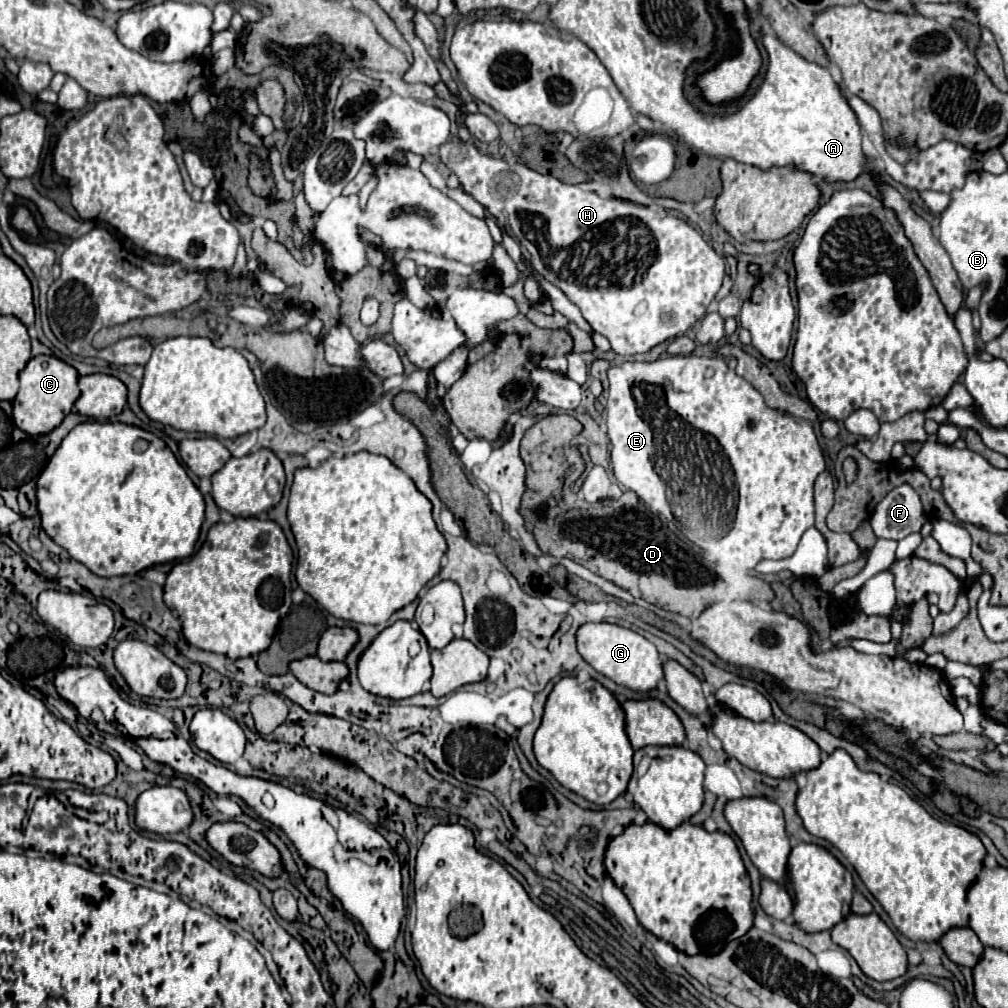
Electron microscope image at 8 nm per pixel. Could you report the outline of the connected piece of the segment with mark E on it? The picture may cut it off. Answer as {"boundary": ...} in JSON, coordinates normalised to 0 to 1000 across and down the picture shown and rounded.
{"boundary":[[[658,353],[648,359],[618,359],[614,363],[604,365],[604,401],[602,401],[602,433],[606,438],[606,462],[608,470],[614,480],[622,486],[628,486],[648,508],[658,510],[664,518],[672,520],[674,526],[699,548],[707,550],[709,554],[735,562],[735,563],[749,563],[755,556],[773,556],[783,554],[797,528],[807,522],[807,478],[813,468],[818,466],[818,454],[813,444],[811,433],[807,423],[797,417],[789,417],[781,411],[775,411],[763,405],[757,393],[735,373],[729,371],[721,363],[717,355],[699,355],[699,353]]]}

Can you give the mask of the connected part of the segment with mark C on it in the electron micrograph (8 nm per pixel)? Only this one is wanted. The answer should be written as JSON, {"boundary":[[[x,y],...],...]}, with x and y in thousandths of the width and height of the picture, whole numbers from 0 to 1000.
{"boundary":[[[33,353],[21,373],[21,385],[13,397],[13,417],[17,425],[31,433],[49,431],[70,409],[72,399],[78,395],[76,367],[55,353]]]}

